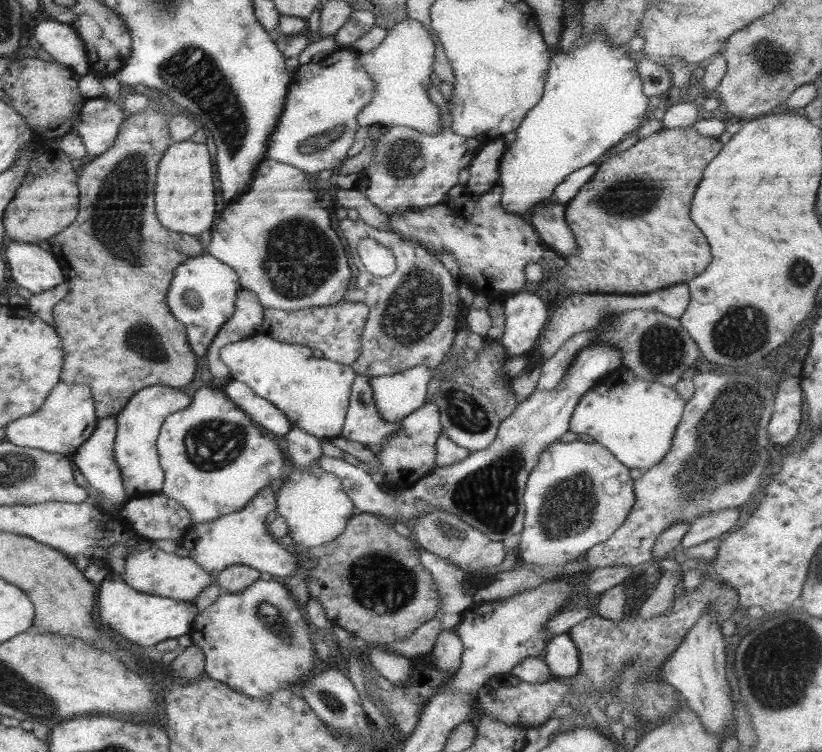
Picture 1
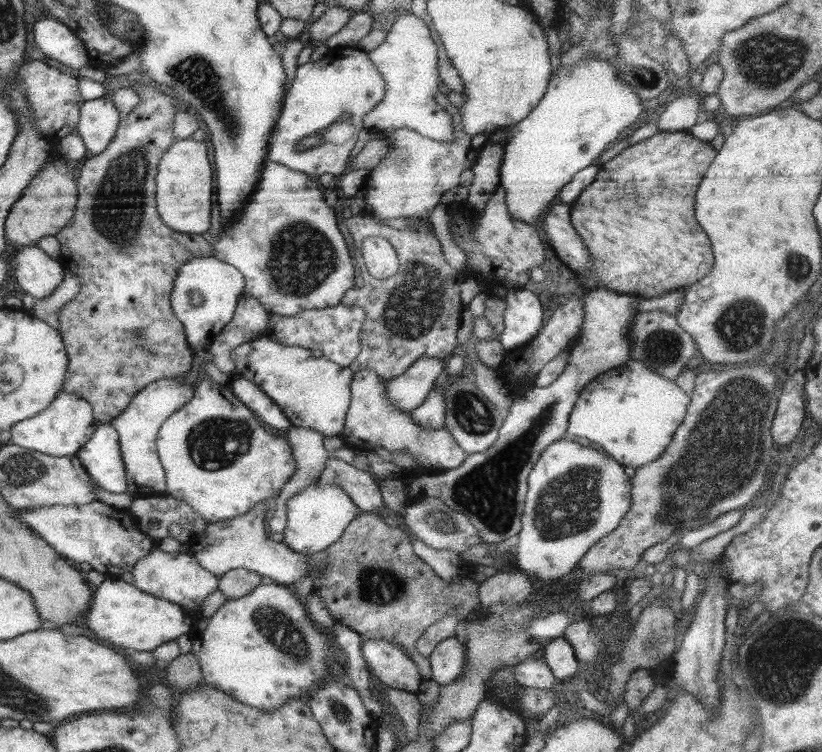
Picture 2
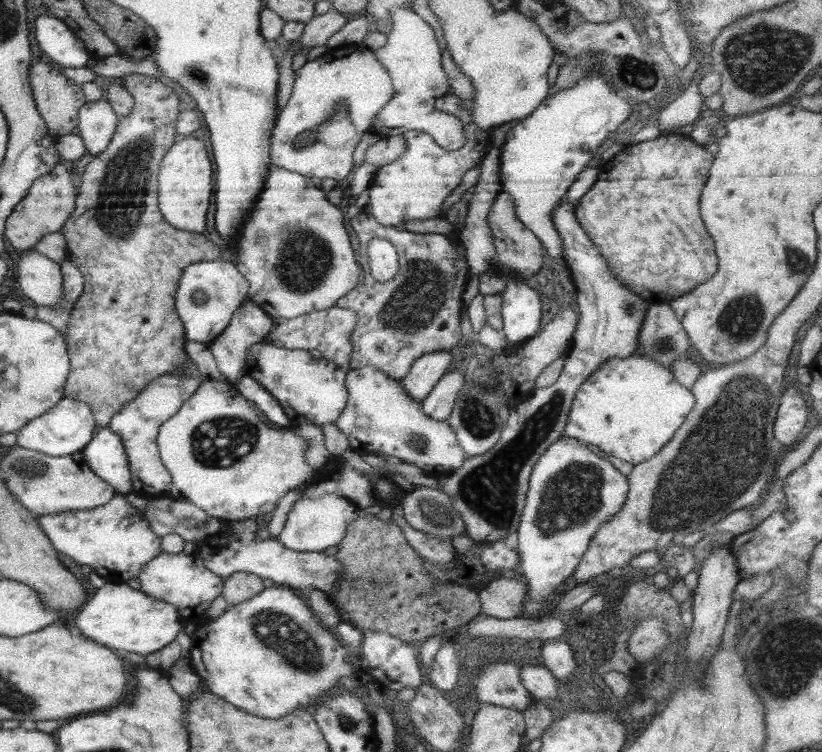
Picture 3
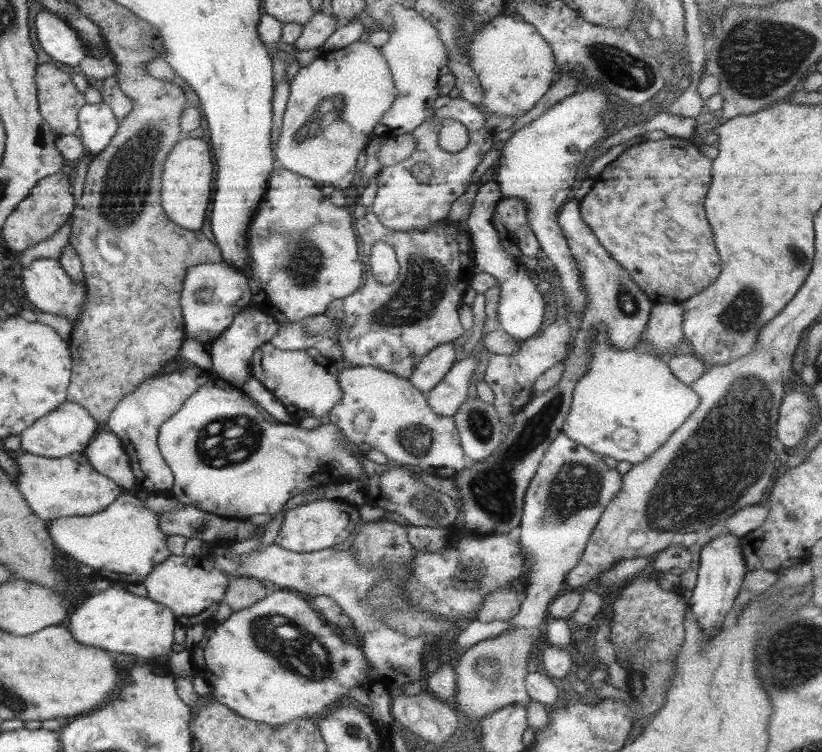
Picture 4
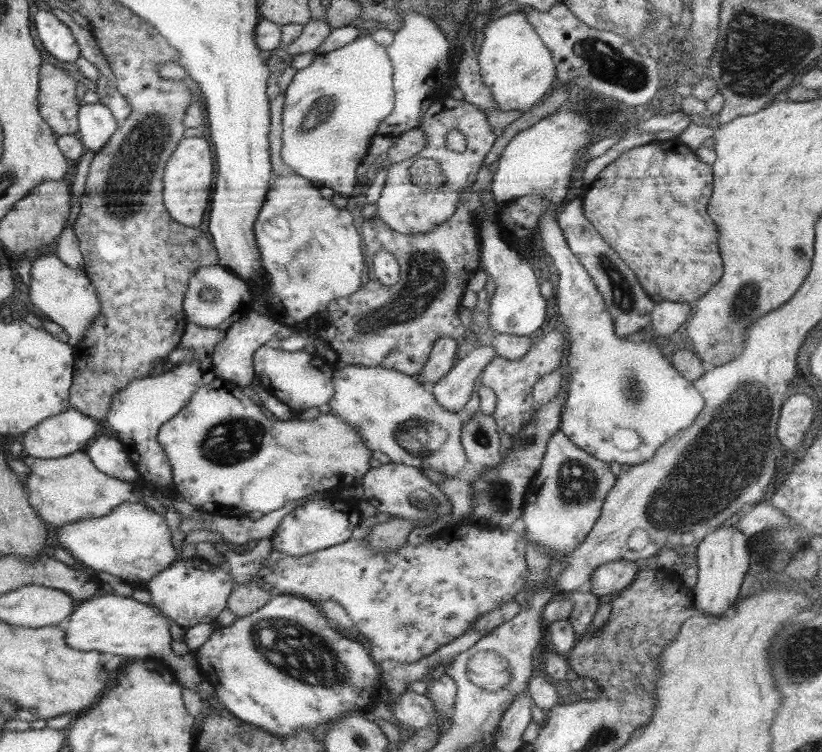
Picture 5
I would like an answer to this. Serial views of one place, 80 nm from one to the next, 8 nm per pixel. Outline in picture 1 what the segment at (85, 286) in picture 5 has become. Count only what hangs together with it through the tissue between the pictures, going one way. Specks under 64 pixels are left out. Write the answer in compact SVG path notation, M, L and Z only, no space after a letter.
M11 240L5 255L11 278L18 287L32 294L40 294L65 282L58 260L38 244Z

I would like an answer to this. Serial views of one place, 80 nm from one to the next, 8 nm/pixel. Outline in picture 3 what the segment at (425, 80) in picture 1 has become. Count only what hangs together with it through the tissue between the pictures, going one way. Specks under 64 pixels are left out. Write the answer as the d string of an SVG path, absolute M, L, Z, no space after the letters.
M400 7L393 10L392 19L393 25L387 34L387 42L373 53L390 75L394 93L384 110L380 110L372 119L368 131L382 138L405 132L428 134L438 146L450 151L458 150L466 142L460 120L435 107L436 99L449 94L451 86L441 63L441 51L432 27L412 8Z

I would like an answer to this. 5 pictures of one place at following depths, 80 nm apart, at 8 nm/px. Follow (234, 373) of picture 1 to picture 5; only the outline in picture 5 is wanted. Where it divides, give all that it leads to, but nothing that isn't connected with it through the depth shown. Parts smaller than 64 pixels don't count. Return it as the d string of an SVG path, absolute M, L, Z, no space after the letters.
M274 344L262 345L253 356L255 380L264 390L288 405L294 414L305 408L322 406L335 395L330 369L317 360L317 356L304 350L288 352Z

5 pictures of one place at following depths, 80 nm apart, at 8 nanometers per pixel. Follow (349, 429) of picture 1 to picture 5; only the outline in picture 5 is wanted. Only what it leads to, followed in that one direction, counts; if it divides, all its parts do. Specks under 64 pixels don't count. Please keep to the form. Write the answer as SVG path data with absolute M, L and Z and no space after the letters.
M339 365L330 369L335 395L330 410L355 428L371 451L380 450L392 463L428 468L455 477L466 464L461 443L463 416L444 410L428 387L399 370L380 365Z

